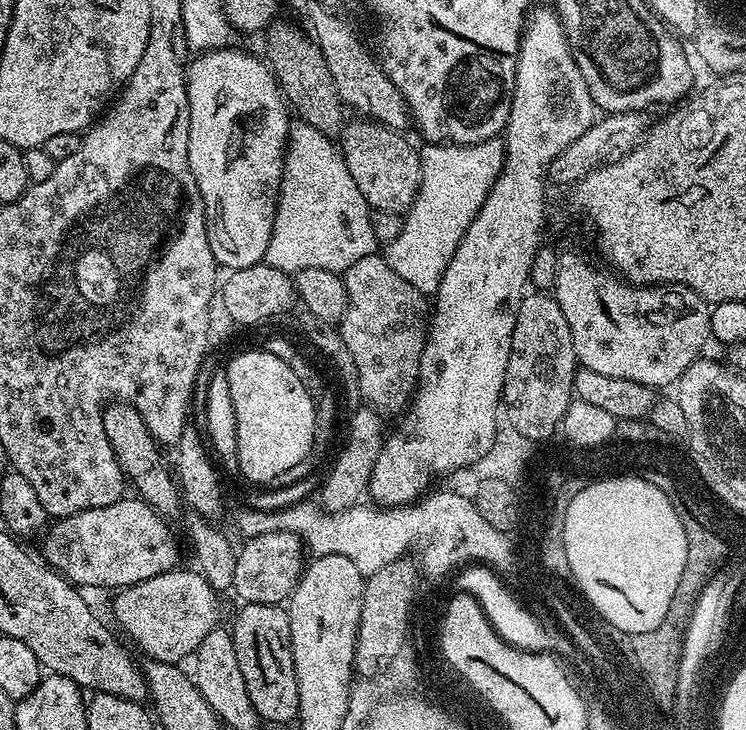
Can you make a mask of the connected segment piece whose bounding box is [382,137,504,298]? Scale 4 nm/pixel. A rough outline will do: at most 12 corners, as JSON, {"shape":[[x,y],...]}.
{"shape":[[504,143],[428,144],[382,255],[428,298],[504,168]]}

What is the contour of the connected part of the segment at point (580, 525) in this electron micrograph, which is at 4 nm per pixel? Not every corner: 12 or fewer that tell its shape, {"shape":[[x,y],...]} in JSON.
{"shape":[[639,482],[570,502],[570,570],[597,615],[654,630],[686,566],[674,506]]}

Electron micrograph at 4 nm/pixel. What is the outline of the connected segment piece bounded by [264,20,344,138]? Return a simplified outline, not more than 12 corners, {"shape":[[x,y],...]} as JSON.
{"shape":[[282,20],[264,56],[299,121],[334,138],[344,105],[321,48]]}

